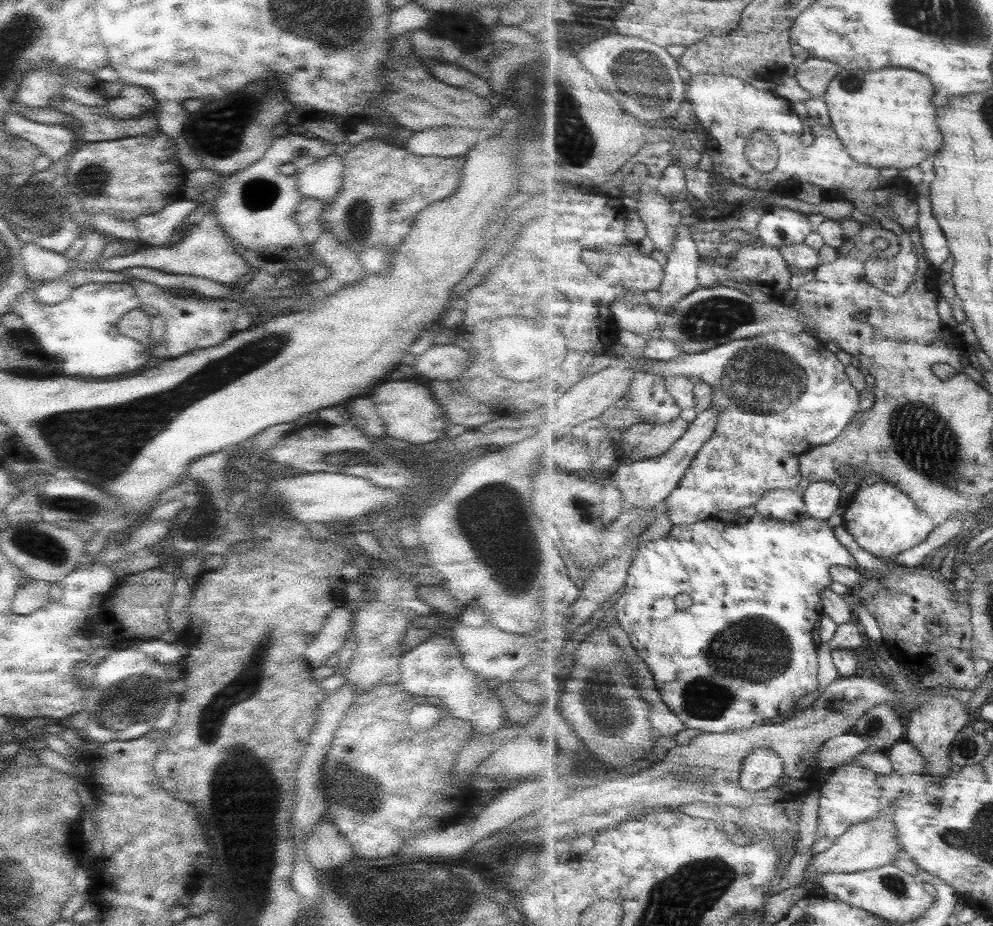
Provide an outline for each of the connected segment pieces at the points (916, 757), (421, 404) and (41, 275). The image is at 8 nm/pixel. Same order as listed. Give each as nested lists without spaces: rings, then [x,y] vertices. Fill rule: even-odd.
[[[899,740],[887,752],[887,755],[891,759],[894,772],[897,774],[902,776],[926,774],[926,760],[923,758],[922,752],[907,740]]]
[[[384,380],[379,387],[371,390],[366,396],[373,402],[379,418],[384,422],[382,435],[410,443],[425,443],[441,438],[447,428],[446,414],[443,408],[433,399],[427,386],[417,384],[413,380]]]
[[[33,243],[23,244],[20,259],[26,278],[41,284],[58,280],[71,267],[71,261],[65,255]]]

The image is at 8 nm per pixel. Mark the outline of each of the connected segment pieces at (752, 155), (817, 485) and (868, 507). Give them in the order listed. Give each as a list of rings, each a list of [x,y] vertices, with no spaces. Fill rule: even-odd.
[[[755,132],[748,140],[745,156],[755,170],[766,174],[779,164],[780,148],[765,132]]]
[[[813,482],[804,490],[807,516],[815,520],[829,520],[839,511],[842,488],[832,482]]]
[[[881,480],[855,487],[857,490],[841,511],[843,526],[861,548],[877,558],[884,558],[892,565],[897,555],[922,544],[936,529],[936,522],[899,486]]]

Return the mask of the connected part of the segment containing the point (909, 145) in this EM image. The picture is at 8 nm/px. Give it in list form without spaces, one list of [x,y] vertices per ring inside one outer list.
[[[841,69],[831,81],[824,97],[831,112],[832,128],[839,134],[847,152],[855,162],[867,164],[873,168],[896,168],[899,172],[919,166],[923,160],[932,158],[943,146],[943,133],[935,122],[935,104],[933,104],[933,84],[925,74],[915,70],[871,70]]]

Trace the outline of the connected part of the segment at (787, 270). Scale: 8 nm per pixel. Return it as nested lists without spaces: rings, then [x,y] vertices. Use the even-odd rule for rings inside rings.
[[[755,235],[755,239],[750,244],[742,242],[739,242],[738,245],[730,244],[727,251],[732,254],[726,264],[731,280],[739,282],[743,286],[748,286],[748,288],[763,290],[766,295],[774,300],[778,298],[785,299],[789,295],[791,291],[791,286],[789,286],[791,282],[789,280],[794,274],[779,248],[764,243]]]

